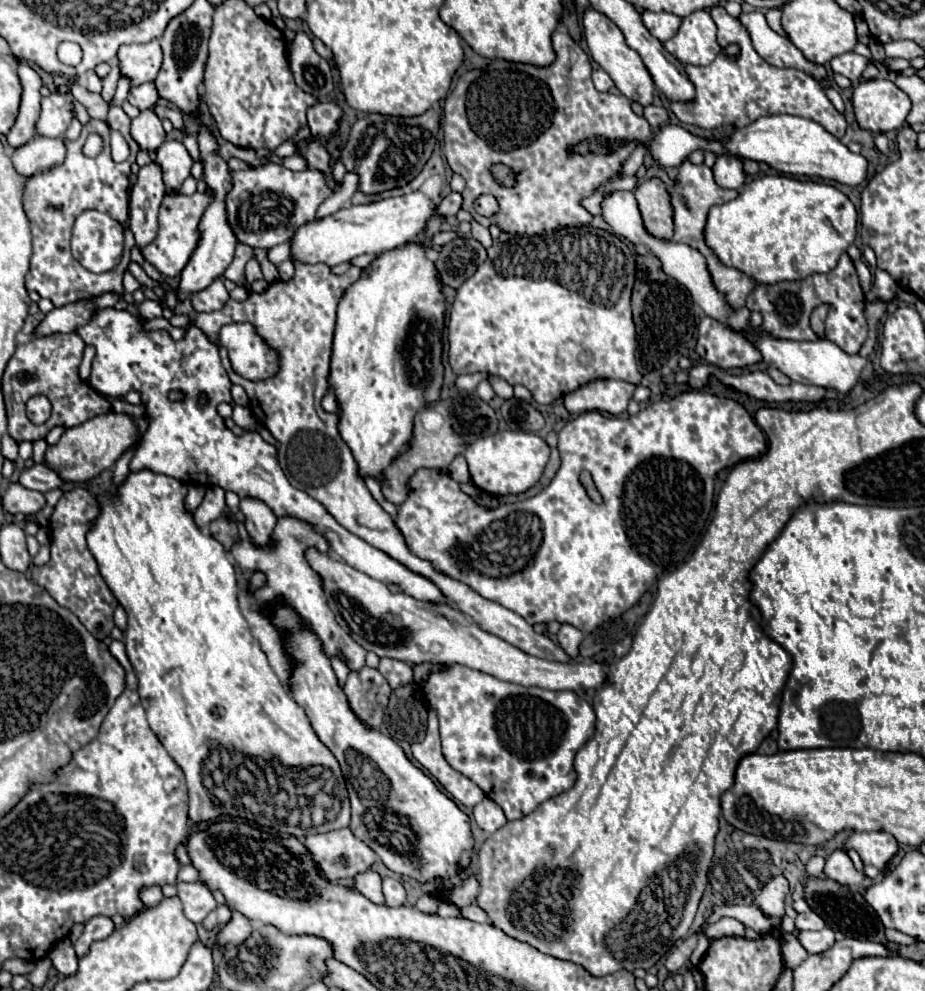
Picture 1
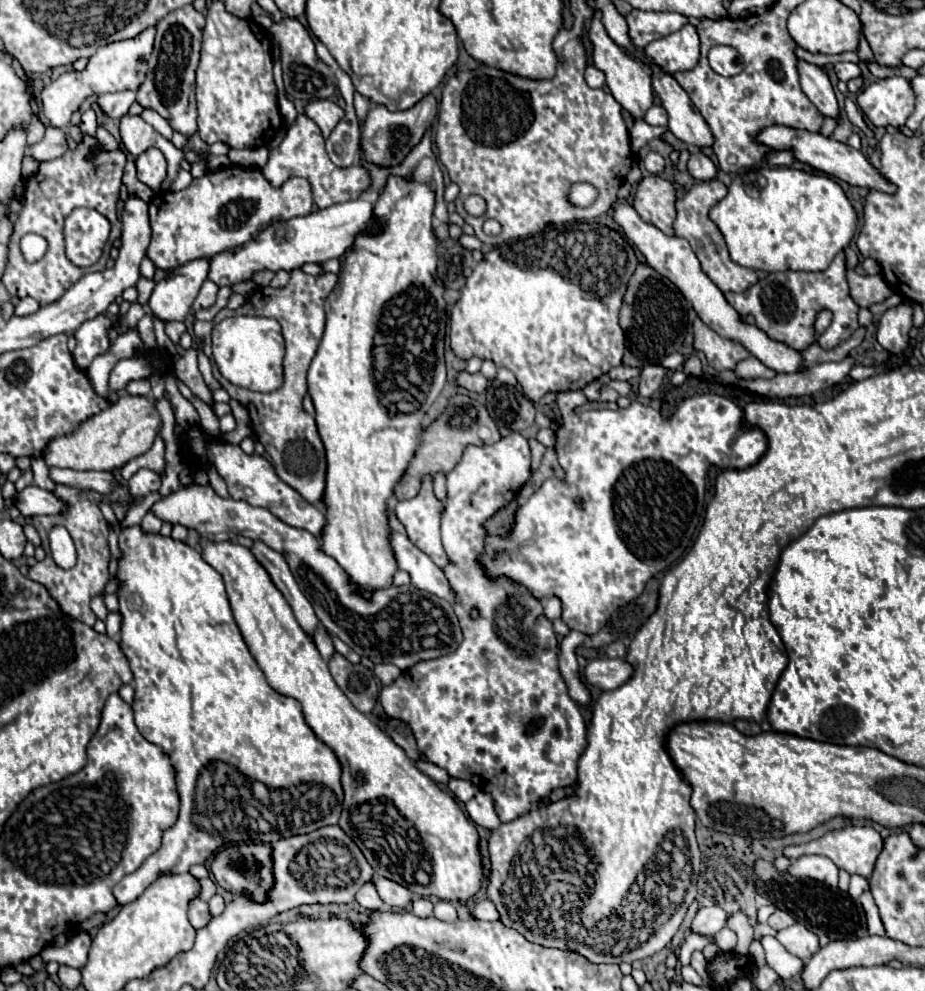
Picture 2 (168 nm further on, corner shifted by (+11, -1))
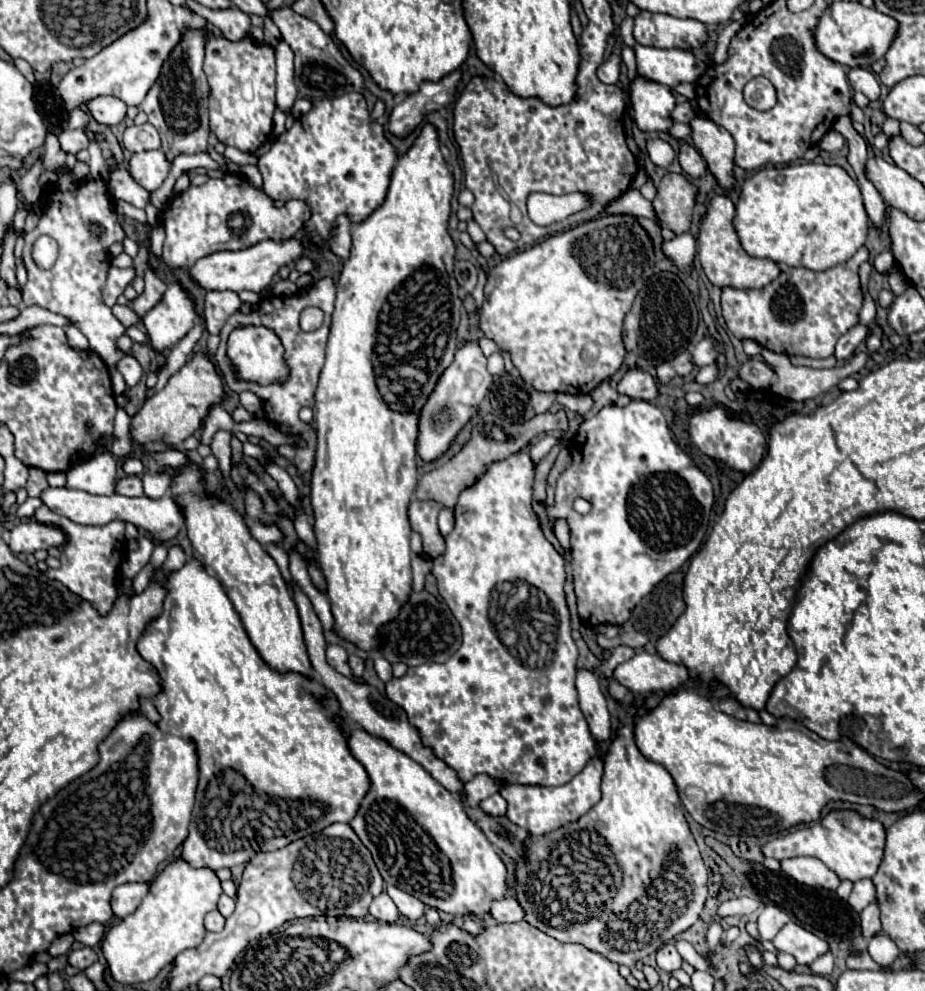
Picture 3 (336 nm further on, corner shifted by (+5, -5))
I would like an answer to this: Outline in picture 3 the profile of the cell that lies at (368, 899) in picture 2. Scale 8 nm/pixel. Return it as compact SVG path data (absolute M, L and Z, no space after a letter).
M382 891L378 897L374 897L372 905L370 905L370 913L378 919L378 921L384 921L384 923L396 923L396 919L400 917L394 901Z

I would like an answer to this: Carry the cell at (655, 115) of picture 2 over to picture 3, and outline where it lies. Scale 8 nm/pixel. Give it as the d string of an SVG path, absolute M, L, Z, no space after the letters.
M682 103L682 105L676 105L674 107L674 111L672 111L670 117L672 117L674 123L686 123L688 119L694 117L694 113L692 113L692 109L690 109L688 103Z

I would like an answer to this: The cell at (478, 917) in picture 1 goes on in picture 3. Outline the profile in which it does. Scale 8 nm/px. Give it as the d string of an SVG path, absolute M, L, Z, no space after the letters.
M508 897L508 899L494 901L494 905L490 907L490 915L492 915L498 923L522 921L522 907L518 905L518 901L514 901L514 897Z

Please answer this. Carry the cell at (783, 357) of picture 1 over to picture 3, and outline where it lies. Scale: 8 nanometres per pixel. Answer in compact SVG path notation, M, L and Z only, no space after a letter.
M690 233L676 235L670 241L662 243L662 253L686 275L694 269L694 255L696 255L696 241Z

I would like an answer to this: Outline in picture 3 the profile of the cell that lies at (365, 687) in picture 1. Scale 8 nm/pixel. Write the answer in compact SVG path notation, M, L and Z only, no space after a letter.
M328 645L328 649L326 649L326 659L328 659L328 663L330 663L338 673L348 675L348 677L352 677L352 679L358 681L358 683L364 683L362 677L354 677L352 669L350 669L350 665L348 665L348 653L346 653L340 645Z

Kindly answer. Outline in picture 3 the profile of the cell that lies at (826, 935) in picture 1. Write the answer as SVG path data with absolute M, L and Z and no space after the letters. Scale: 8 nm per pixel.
M796 923L784 925L772 943L776 949L794 955L800 965L812 965L814 959L828 951L828 943L824 939L816 937Z

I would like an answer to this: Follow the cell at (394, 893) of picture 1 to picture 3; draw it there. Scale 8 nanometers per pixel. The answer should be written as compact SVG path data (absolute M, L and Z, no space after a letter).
M388 885L388 887L386 887L386 893L390 895L390 899L392 899L394 905L398 907L398 911L400 911L404 917L408 917L410 921L416 921L418 917L424 915L426 905L424 905L422 901L418 901L416 897L408 895L406 891L402 891L402 889L394 887L394 885Z

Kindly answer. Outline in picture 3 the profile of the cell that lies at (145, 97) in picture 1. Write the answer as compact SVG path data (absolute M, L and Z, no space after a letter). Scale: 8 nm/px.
M96 97L88 103L90 115L102 125L120 125L126 117L126 103L118 97Z

